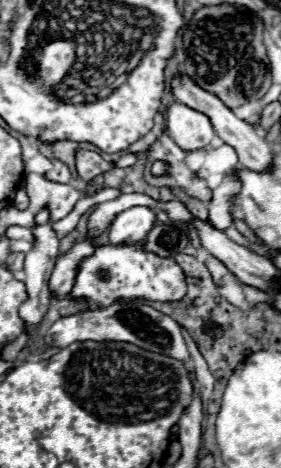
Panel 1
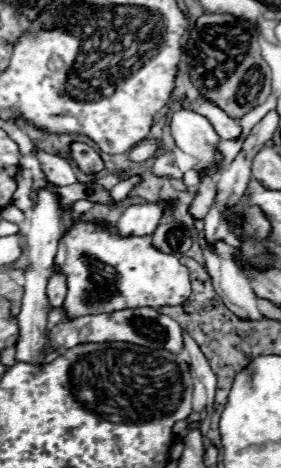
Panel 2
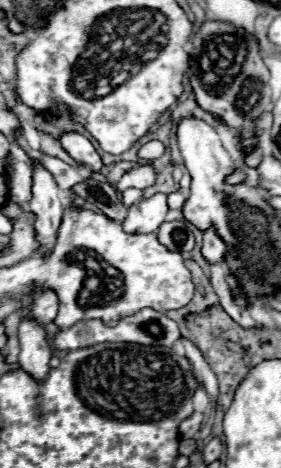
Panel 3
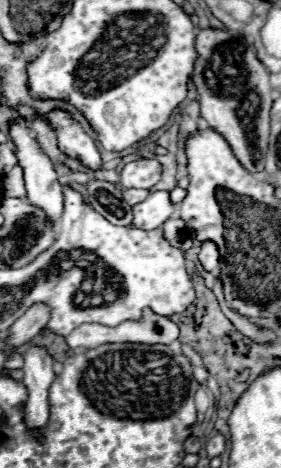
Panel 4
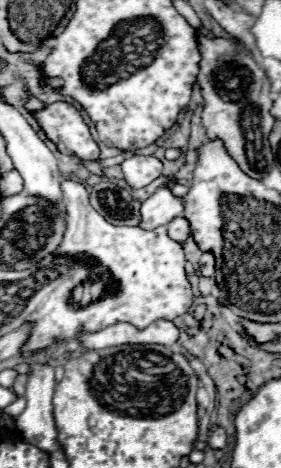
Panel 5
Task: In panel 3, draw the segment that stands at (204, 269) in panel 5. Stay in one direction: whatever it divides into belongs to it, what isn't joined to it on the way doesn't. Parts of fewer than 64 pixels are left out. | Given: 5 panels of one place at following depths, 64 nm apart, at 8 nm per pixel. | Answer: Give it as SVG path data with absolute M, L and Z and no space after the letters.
M210 226L206 228L204 232L204 246L202 246L202 256L208 260L208 262L220 262L222 256L226 252L226 244L224 240L216 234L216 228Z

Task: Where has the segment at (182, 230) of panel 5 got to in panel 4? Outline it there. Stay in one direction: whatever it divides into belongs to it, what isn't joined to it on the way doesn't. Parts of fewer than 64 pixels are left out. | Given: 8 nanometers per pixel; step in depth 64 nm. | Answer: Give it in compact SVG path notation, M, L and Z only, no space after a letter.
M170 218L170 220L164 222L162 230L164 230L164 238L166 238L174 248L180 248L180 250L192 248L192 236L190 236L190 230L186 228L184 220L180 220L180 218Z

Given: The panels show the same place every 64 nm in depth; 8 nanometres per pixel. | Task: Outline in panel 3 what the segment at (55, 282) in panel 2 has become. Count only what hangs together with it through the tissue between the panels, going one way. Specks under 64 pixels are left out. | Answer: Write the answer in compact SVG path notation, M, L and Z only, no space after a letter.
M44 290L40 300L36 300L36 316L40 316L40 320L44 320L44 324L48 324L50 320L56 318L58 304L60 304L58 294L54 290Z

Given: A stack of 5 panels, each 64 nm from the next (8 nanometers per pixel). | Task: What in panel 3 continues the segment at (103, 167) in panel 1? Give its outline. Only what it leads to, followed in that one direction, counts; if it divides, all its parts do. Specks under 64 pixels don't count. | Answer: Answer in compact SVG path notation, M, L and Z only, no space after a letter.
M68 132L68 134L62 134L60 138L64 150L82 166L86 166L88 170L92 172L100 172L104 164L100 164L100 156L96 152L96 148L92 146L92 142L88 138L84 138L82 134L76 134L76 132Z

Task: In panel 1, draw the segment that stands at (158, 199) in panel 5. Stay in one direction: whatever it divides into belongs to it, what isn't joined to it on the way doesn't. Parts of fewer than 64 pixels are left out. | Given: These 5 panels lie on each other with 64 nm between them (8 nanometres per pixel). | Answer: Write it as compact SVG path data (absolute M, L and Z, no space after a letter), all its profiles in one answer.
M128 208L122 214L116 216L116 220L110 226L108 240L114 246L120 244L138 244L144 240L144 236L152 230L156 224L156 212L150 208Z

